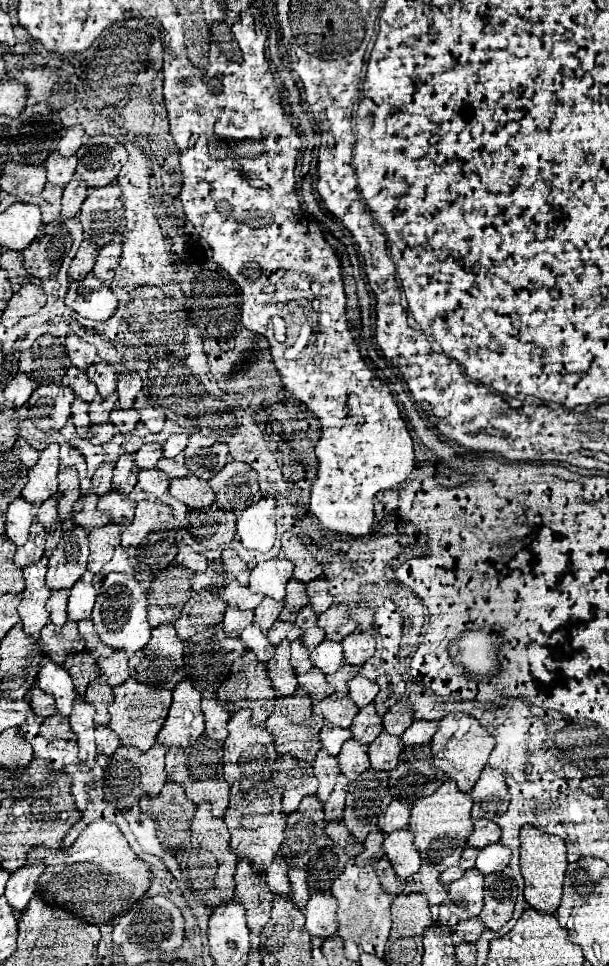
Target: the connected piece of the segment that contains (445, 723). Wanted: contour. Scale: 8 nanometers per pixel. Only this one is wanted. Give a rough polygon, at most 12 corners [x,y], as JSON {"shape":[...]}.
{"shape":[[449,713],[431,741],[433,765],[467,793],[493,735],[467,713]]}

